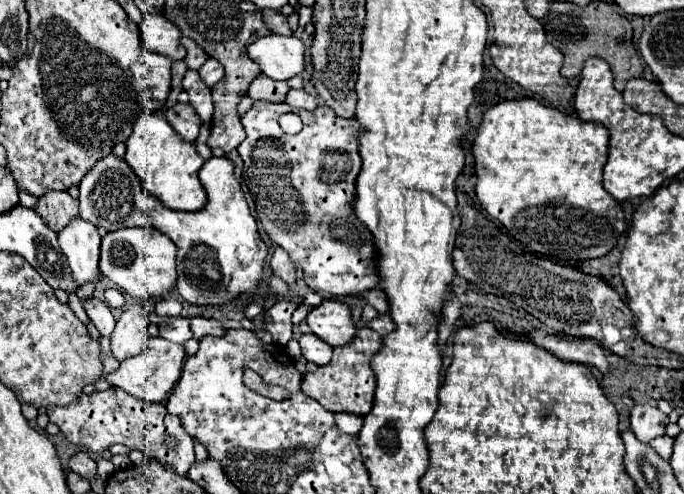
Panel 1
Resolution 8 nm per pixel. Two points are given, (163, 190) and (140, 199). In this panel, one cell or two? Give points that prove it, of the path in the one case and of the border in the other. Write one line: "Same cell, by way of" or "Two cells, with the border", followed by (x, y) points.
Two cells, with the border (127, 162), (135, 170), (139, 179), (141, 179), (143, 187), (151, 195), (157, 197), (165, 207), (172, 209), (174, 212), (197, 211)

